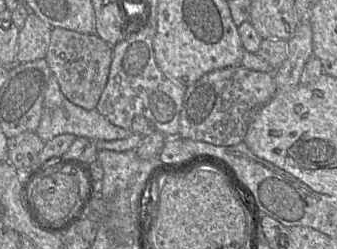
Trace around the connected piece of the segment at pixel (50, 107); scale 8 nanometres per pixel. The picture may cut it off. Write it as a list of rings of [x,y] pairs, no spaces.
[[[52,74],[47,82],[43,101],[43,112],[36,134],[47,142],[61,134],[73,134],[76,137],[87,137],[90,140],[118,140],[131,135],[130,130],[112,124],[97,109],[86,110],[71,101],[62,93],[56,77]]]

